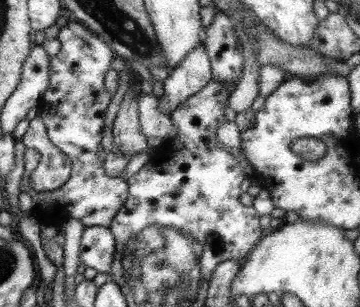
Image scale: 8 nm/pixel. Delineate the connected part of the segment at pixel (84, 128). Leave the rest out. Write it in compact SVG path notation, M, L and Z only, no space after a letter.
M72 19L59 29L56 39L60 42L60 49L49 60L49 84L43 90L33 114L43 121L53 146L69 158L70 174L67 182L50 192L31 191L29 174L37 166L40 154L33 148L25 147L20 193L33 201L33 211L40 226L55 227L59 231L61 221L76 219L84 228L108 228L128 195L125 179L107 176L103 170L103 160L99 160L103 116L111 96L105 92L103 76L110 69L109 62L115 54L95 32Z

